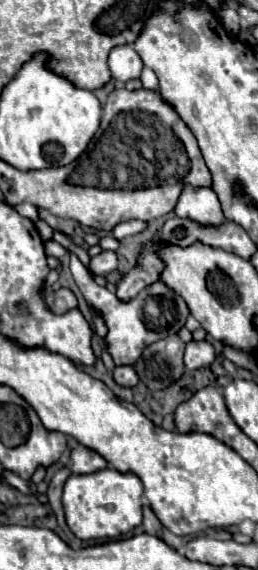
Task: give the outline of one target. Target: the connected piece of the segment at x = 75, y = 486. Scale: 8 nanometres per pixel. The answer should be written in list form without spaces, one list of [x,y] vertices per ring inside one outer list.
[[[103,468],[93,474],[71,474],[63,488],[63,508],[67,526],[81,540],[119,538],[141,524],[143,484],[133,472]]]

